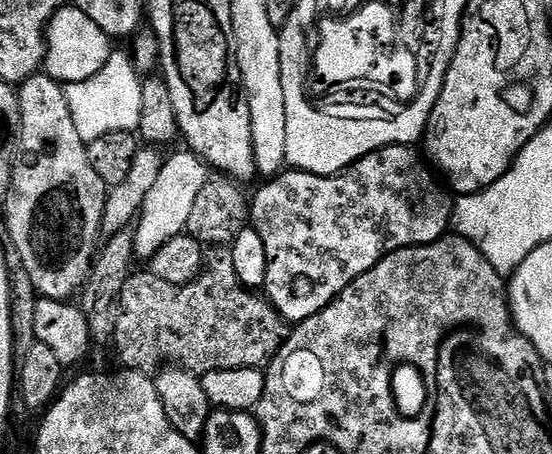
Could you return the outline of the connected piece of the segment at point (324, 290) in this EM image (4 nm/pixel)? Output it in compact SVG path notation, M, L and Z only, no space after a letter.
M411 145L382 147L380 151L369 153L364 159L359 159L355 162L352 167L347 168L345 171L340 171L338 175L314 175L308 171L287 169L264 182L267 184L256 193L255 197L253 195L250 200L249 223L257 233L261 233L261 242L265 244L265 261L267 262L265 295L266 298L270 299L271 304L279 310L279 316L288 324L301 324L309 317L317 314L321 309L328 307L354 279L361 277L361 273L373 269L373 265L380 263L389 253L393 253L397 249L405 249L406 247L420 247L426 243L437 241L448 234L449 228L453 223L452 196L449 194L448 188L437 178L436 172L425 162L424 156L420 152L419 156L414 151L415 149Z

